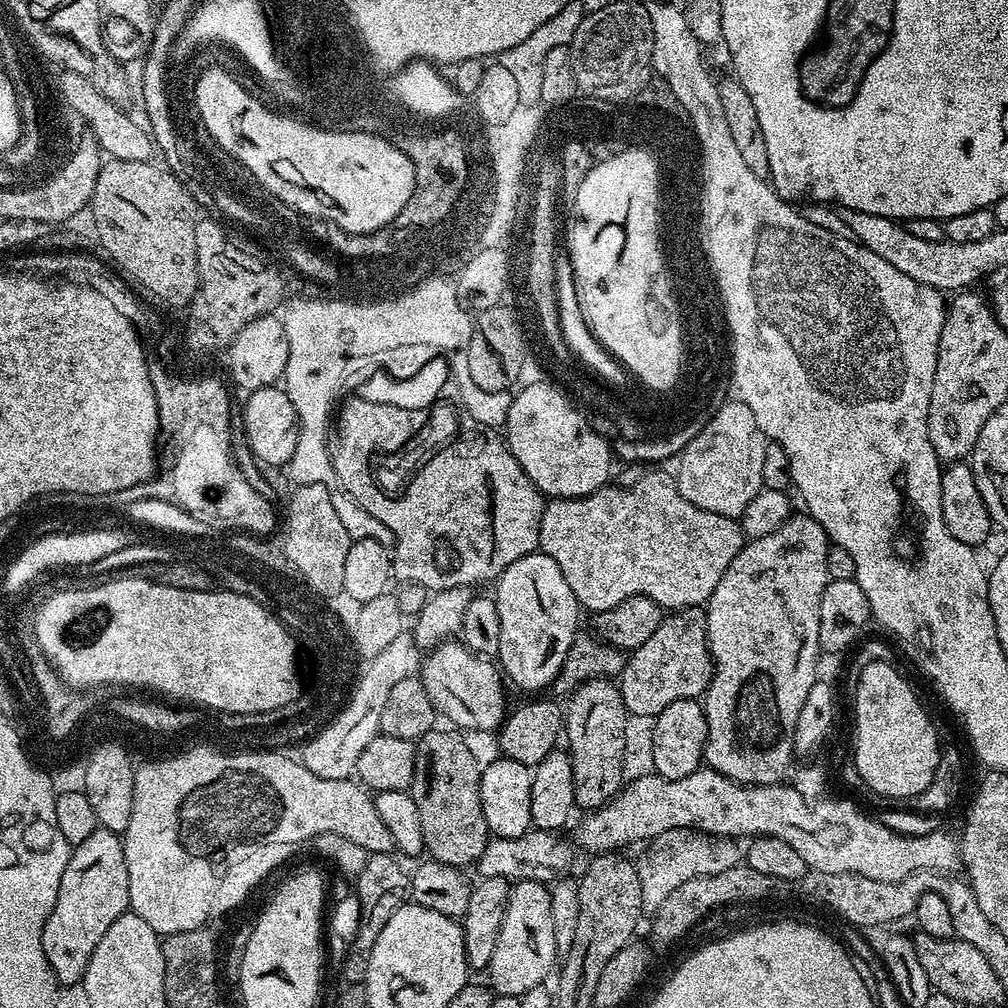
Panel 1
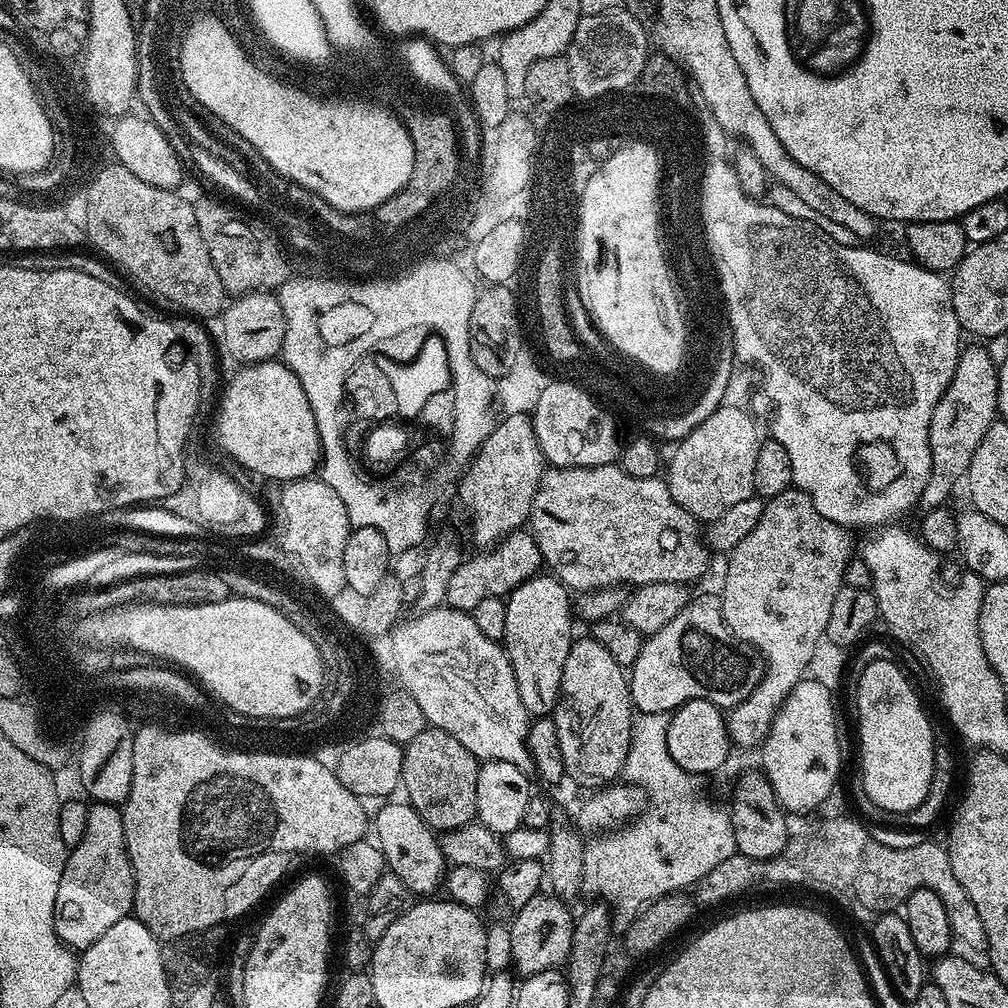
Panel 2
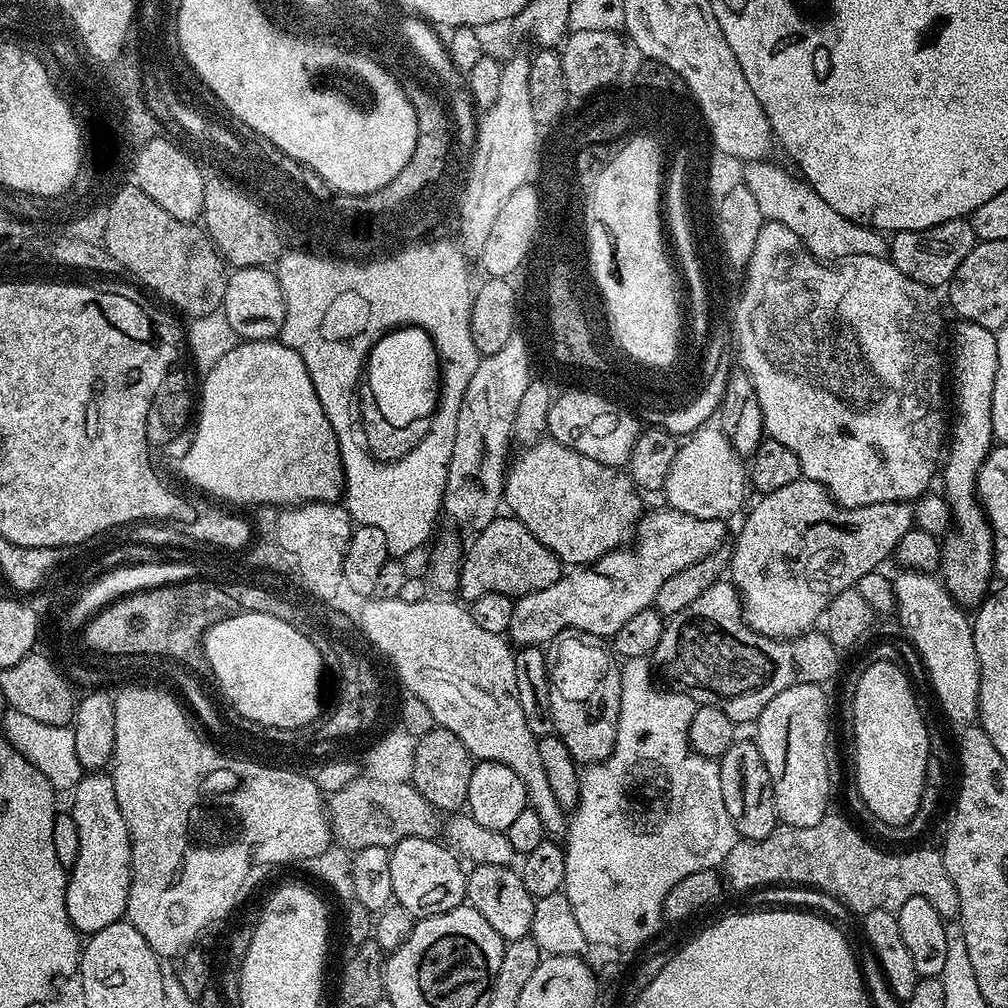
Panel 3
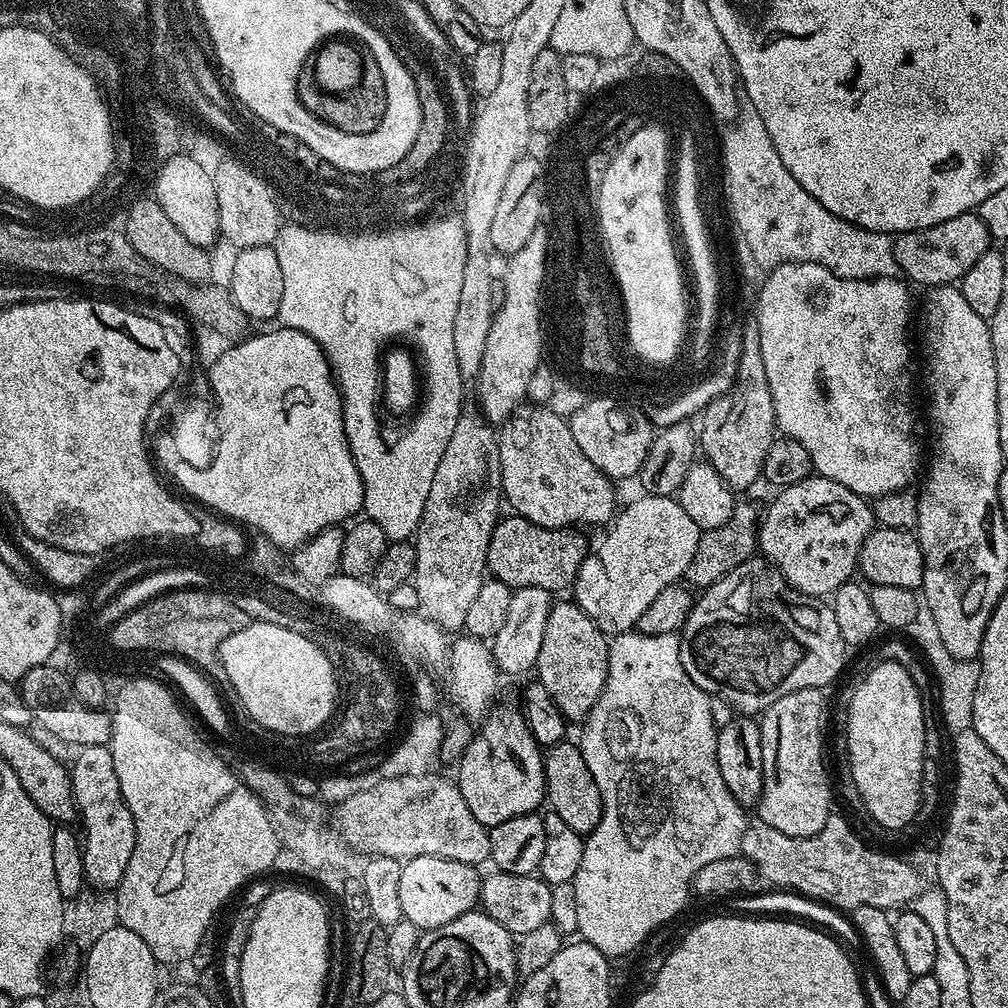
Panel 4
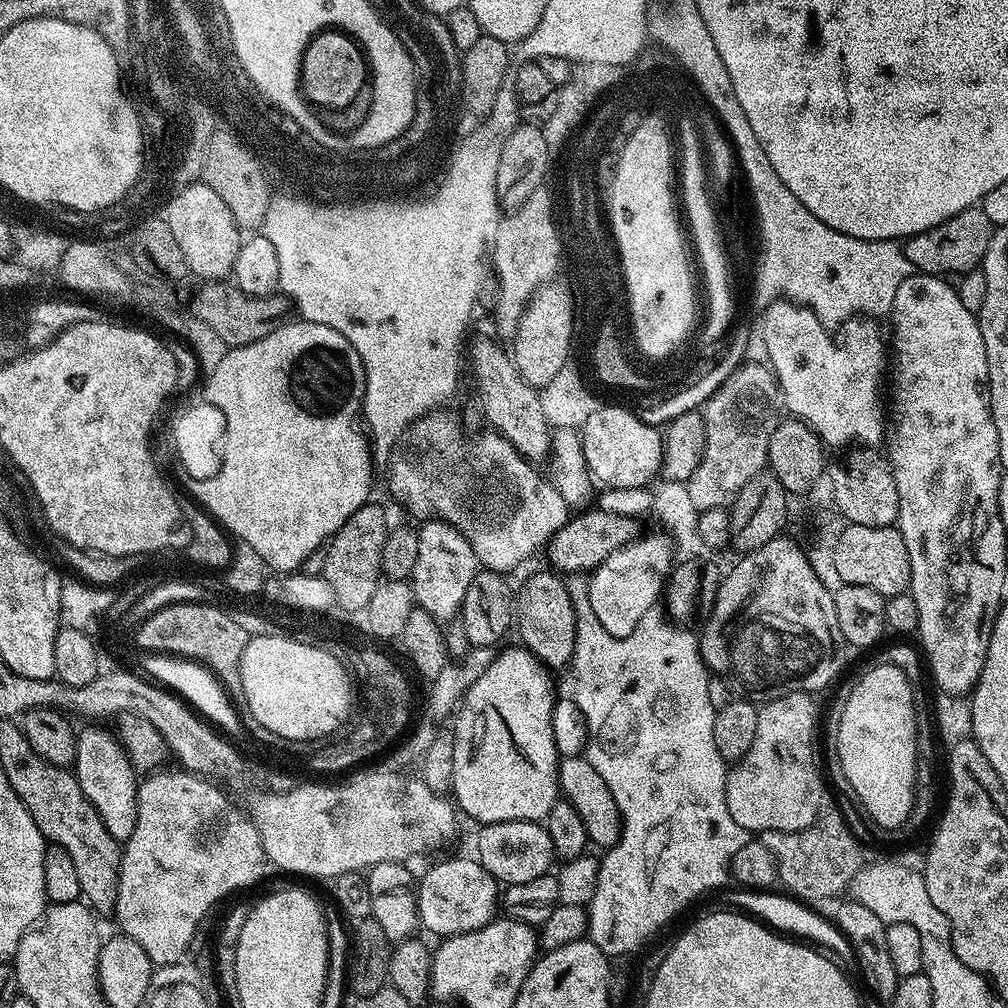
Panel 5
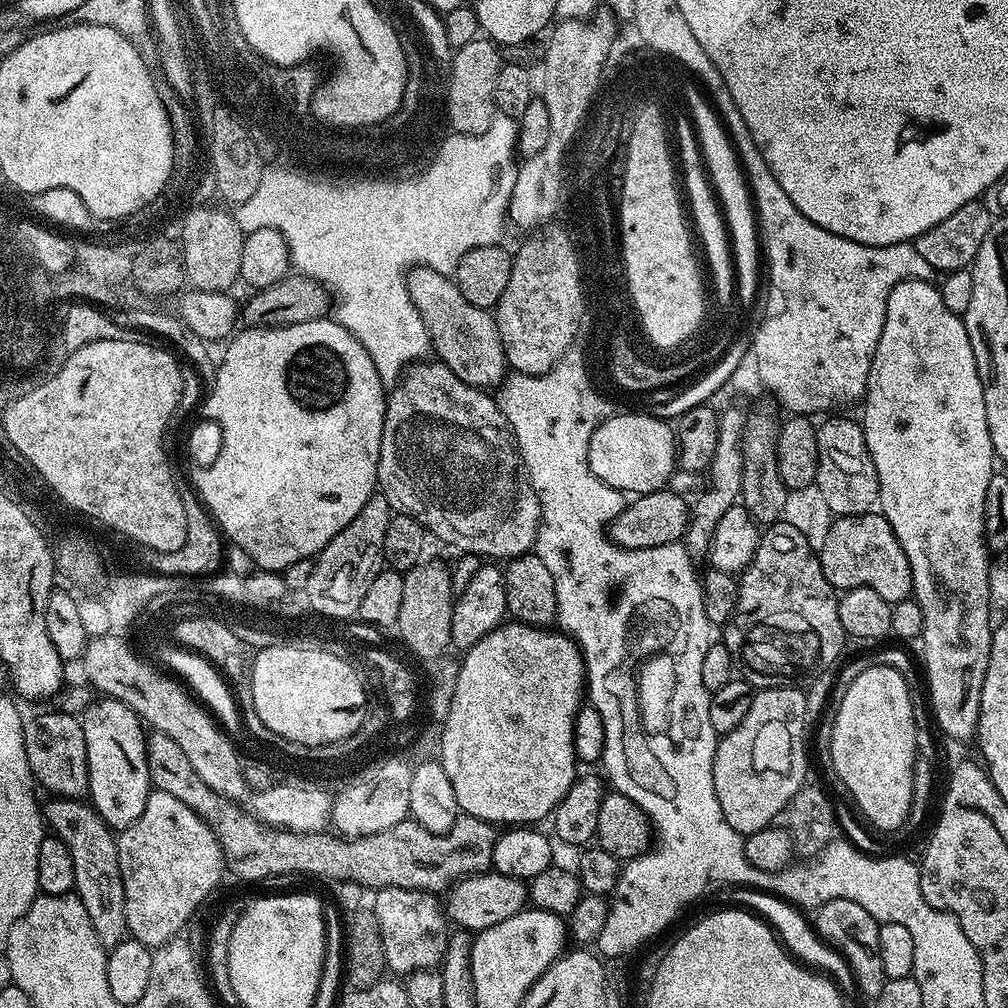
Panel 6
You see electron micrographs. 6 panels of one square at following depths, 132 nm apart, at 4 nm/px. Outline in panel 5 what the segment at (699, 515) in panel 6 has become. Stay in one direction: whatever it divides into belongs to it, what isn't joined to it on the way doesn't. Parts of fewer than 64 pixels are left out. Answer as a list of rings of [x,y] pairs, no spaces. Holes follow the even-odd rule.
[[[759,361],[741,363],[703,405],[706,450],[702,463],[686,483],[691,503],[699,513],[727,509],[750,479],[765,469],[770,437],[780,421],[780,395],[776,375]]]

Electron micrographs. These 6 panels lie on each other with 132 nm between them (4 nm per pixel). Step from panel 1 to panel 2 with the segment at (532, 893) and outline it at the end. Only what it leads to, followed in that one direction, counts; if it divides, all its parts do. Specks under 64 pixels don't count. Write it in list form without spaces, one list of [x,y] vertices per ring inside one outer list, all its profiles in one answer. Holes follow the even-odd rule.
[[[541,894],[530,898],[526,906],[515,913],[512,920],[512,960],[516,963],[515,971],[521,977],[527,978],[539,972],[551,972],[559,969],[567,961],[572,949],[572,929],[574,927],[573,913],[568,913],[569,905],[555,894]]]

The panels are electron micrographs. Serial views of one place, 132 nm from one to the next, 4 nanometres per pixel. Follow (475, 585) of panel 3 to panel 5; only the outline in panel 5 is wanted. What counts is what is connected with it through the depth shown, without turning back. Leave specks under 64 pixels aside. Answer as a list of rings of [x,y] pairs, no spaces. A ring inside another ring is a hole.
[[[599,508],[585,509],[573,515],[563,528],[553,534],[546,545],[548,560],[553,569],[560,574],[588,574],[614,554],[622,546],[631,544],[639,535],[639,521],[635,517],[614,512],[602,511]]]

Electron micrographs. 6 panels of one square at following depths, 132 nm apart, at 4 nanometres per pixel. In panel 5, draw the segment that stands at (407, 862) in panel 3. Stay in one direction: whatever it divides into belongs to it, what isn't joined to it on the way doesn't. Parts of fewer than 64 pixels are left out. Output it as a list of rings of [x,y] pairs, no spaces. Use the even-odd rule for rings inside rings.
[[[444,860],[436,864],[415,885],[420,924],[436,938],[466,934],[486,926],[498,916],[498,882],[485,870],[480,861]]]

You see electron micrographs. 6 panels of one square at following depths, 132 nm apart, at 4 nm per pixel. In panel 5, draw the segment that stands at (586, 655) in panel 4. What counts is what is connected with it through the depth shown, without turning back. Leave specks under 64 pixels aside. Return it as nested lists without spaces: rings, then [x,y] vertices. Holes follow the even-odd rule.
[[[555,571],[536,572],[514,596],[514,624],[520,627],[519,643],[533,652],[549,670],[567,669],[576,641],[576,611],[567,583]]]

